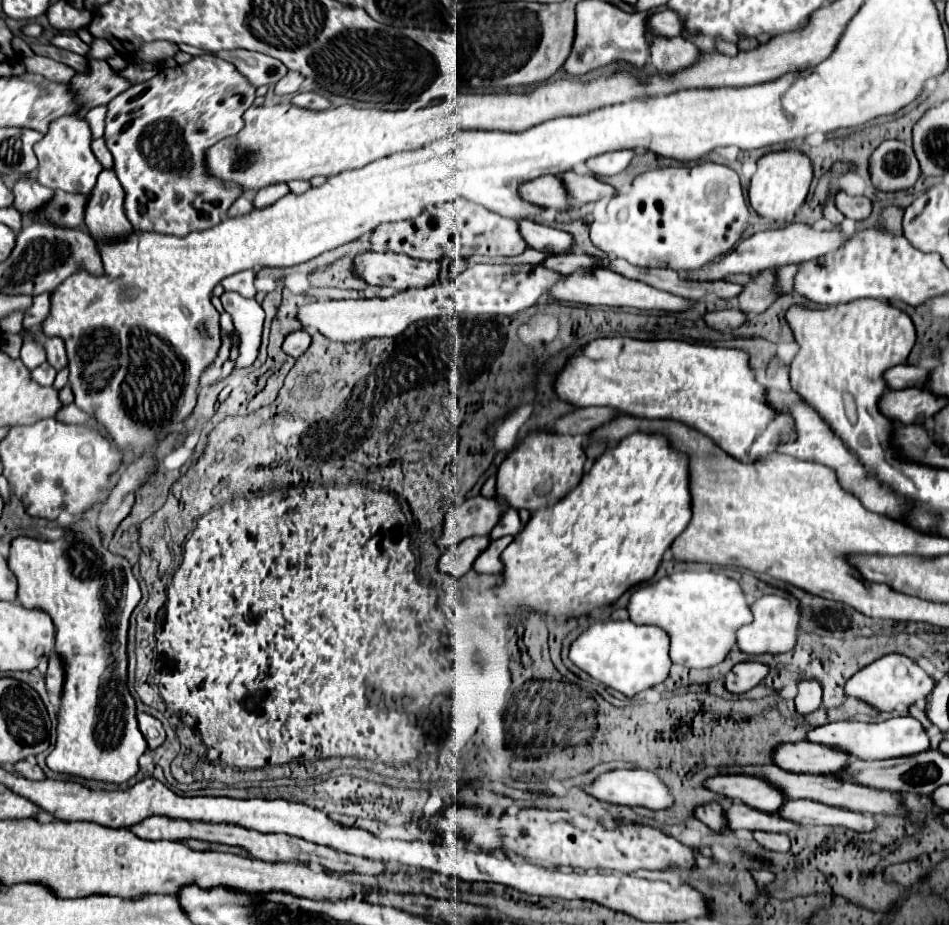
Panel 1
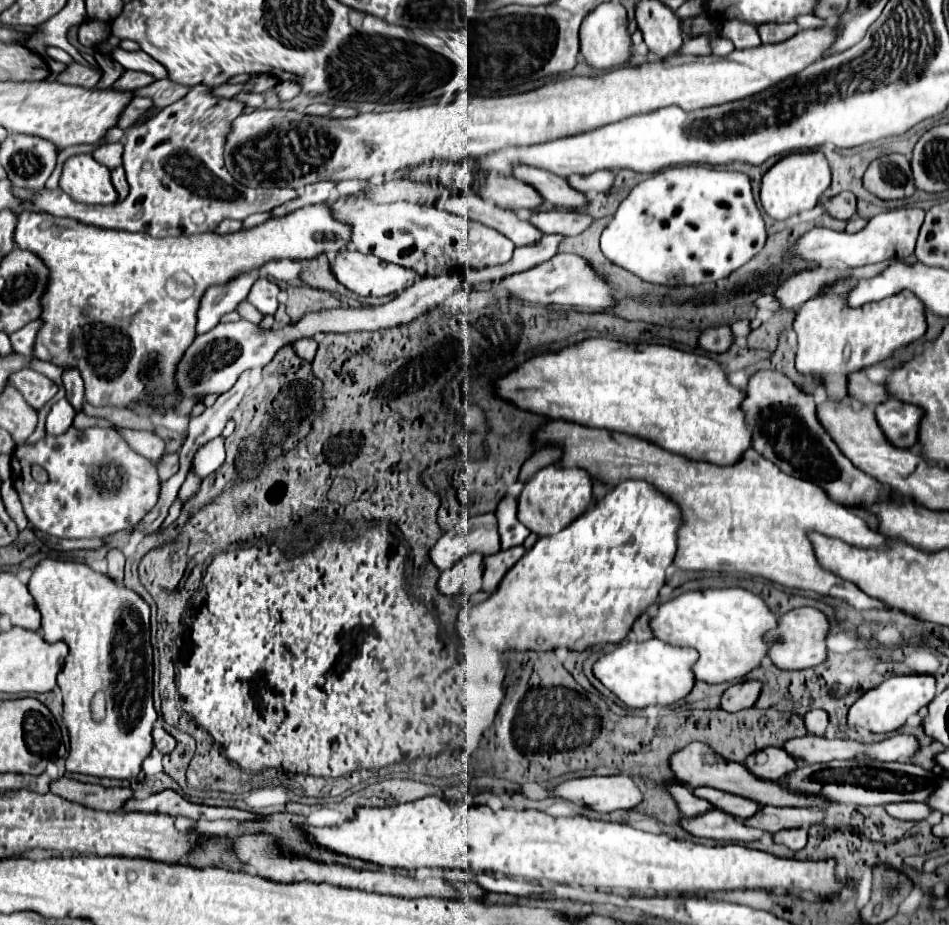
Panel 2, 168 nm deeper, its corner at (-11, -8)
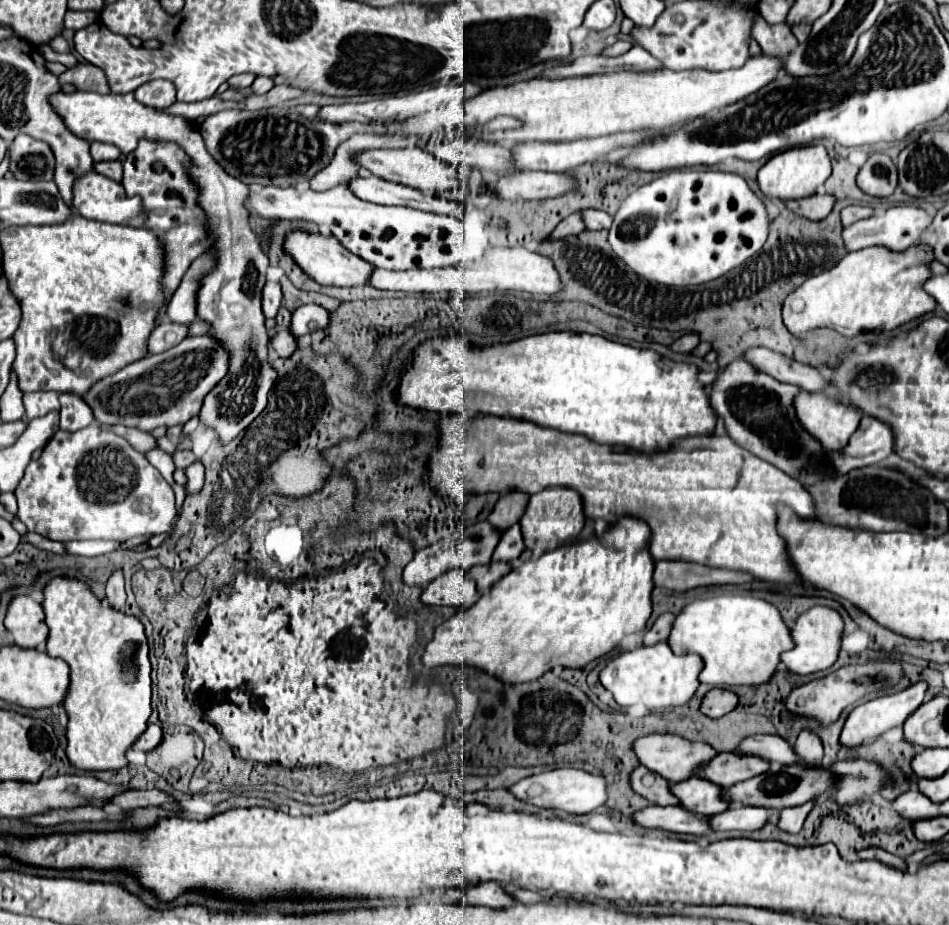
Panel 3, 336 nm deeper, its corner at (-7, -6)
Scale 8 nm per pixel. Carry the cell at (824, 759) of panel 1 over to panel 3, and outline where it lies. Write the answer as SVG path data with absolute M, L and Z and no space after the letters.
M718 753L714 761L710 759L706 765L698 767L696 777L706 779L722 789L728 789L738 781L746 781L766 771L768 771L768 763L760 757L740 755L740 753Z

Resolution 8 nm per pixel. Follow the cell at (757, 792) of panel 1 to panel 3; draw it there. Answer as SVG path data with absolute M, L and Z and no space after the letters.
M698 777L670 783L670 793L674 793L674 797L680 801L684 809L696 815L708 817L728 809L728 803L722 799L722 789Z

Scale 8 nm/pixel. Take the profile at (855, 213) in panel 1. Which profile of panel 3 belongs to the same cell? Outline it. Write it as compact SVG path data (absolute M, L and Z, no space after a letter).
M814 193L810 197L802 197L802 199L792 199L792 201L784 201L784 205L794 211L800 217L806 217L810 221L820 221L822 217L826 217L830 213L830 209L834 207L834 197L828 193Z

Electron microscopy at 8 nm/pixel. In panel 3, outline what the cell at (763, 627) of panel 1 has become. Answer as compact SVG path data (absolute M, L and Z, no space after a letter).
M820 605L808 609L796 619L796 625L792 629L792 639L796 647L792 651L782 653L782 663L796 675L810 675L810 673L830 669L838 659L842 631L844 631L844 621L834 609L820 607Z

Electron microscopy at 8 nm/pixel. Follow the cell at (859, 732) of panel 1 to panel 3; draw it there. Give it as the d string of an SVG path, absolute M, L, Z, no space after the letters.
M750 735L740 741L736 753L748 753L766 761L780 761L784 765L798 763L798 755L780 735Z

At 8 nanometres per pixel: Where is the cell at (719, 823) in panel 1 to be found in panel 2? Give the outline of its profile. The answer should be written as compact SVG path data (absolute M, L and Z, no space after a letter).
M684 785L672 787L672 793L674 793L674 797L676 797L676 803L678 803L682 815L688 817L688 819L698 817L698 815L704 815L706 811L712 811L712 809L714 809L712 803L708 803L706 799L696 797L690 787L684 787Z

